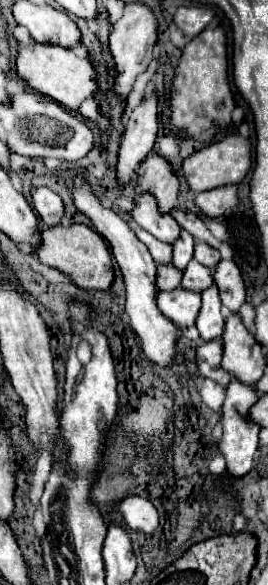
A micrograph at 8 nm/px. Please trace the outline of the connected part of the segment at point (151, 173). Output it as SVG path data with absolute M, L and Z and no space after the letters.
M151 155L139 165L135 173L133 193L135 197L151 193L157 201L161 215L169 213L175 207L177 191L179 191L179 179L177 175L171 173L171 165L163 157Z

